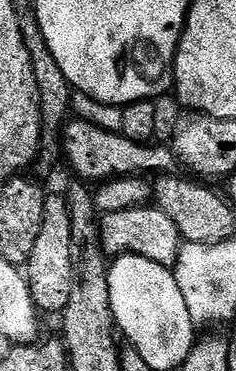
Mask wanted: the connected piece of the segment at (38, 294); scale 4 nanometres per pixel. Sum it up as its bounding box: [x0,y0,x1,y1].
[26,195,72,314]

